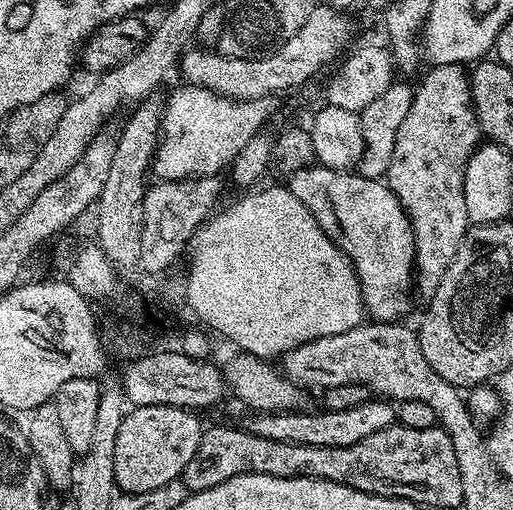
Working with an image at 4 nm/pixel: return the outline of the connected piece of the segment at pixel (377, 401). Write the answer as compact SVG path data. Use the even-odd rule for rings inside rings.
M372 397L366 403L353 405L353 409L304 409L302 411L269 411L248 414L245 430L269 441L289 441L293 445L318 445L325 449L345 449L345 445L357 445L357 441L369 437L369 433L381 433L381 429L392 426L397 411L388 400Z

